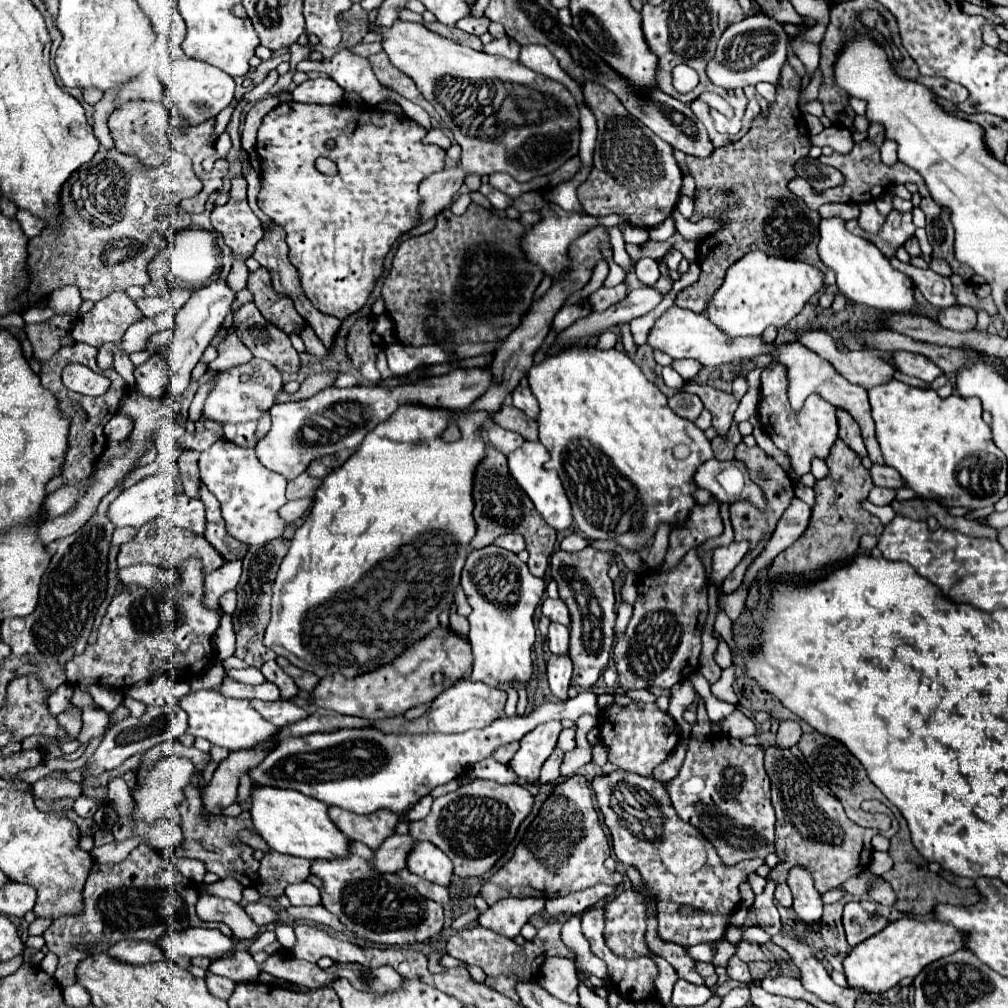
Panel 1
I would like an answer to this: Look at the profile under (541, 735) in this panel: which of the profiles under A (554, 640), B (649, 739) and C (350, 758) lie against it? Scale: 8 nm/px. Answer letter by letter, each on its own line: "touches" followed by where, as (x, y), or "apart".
A: apart
B: apart
C: touches (536, 725)

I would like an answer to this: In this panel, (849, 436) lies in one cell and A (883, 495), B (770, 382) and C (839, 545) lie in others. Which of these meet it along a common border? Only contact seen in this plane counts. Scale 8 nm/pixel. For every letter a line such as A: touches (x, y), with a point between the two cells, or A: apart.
A: apart
B: touches (837, 422)
C: touches (849, 447)

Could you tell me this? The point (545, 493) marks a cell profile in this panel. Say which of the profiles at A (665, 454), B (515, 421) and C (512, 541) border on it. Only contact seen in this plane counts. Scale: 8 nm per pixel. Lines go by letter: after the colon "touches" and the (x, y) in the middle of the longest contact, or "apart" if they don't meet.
A: touches (559, 479)
B: touches (532, 441)
C: apart

